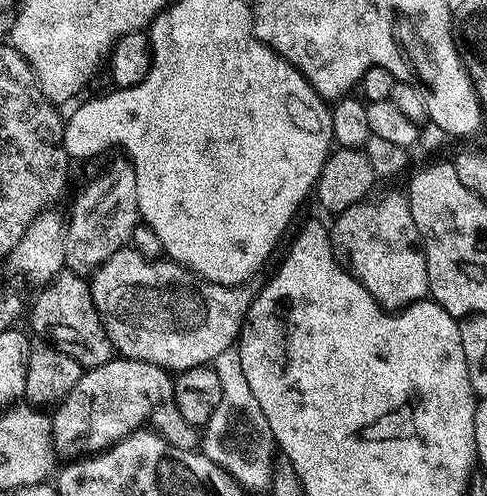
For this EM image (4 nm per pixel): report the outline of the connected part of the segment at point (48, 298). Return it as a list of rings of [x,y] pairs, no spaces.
[[[62,270],[41,288],[44,289],[37,294],[36,301],[33,304],[31,301],[30,304],[30,320],[32,316],[32,328],[36,331],[37,337],[43,338],[46,334],[50,334],[50,338],[54,338],[54,342],[58,342],[58,345],[62,340],[72,340],[74,346],[74,336],[76,338],[82,336],[90,350],[88,358],[82,358],[80,363],[85,370],[97,368],[107,360],[113,359],[114,349],[102,326],[100,315],[96,312],[89,281],[81,273]]]

